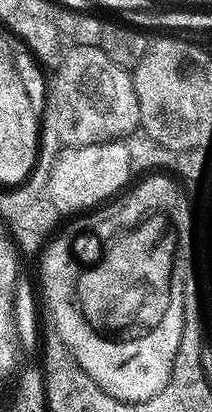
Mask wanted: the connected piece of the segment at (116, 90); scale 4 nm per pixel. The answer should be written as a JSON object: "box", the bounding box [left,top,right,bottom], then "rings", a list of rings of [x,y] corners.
{"box":[48,46,140,146],"rings":[[[72,46],[59,66],[51,71],[48,91],[52,93],[52,114],[56,114],[56,130],[68,138],[68,146],[89,146],[120,140],[128,136],[124,134],[140,126],[138,96],[134,92],[131,73],[125,67],[114,64],[114,60],[110,60],[110,56],[106,56],[106,52],[102,52],[99,46]]]}

